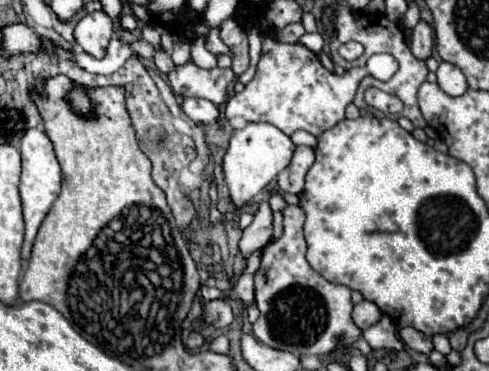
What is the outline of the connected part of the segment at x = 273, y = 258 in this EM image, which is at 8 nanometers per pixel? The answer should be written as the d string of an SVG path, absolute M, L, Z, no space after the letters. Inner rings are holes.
M287 205L281 213L283 235L281 239L271 239L261 249L261 265L255 273L259 319L253 323L253 333L267 347L293 355L327 355L343 347L343 341L355 341L361 335L351 319L351 289L329 283L307 263L303 237L305 213L301 207Z

